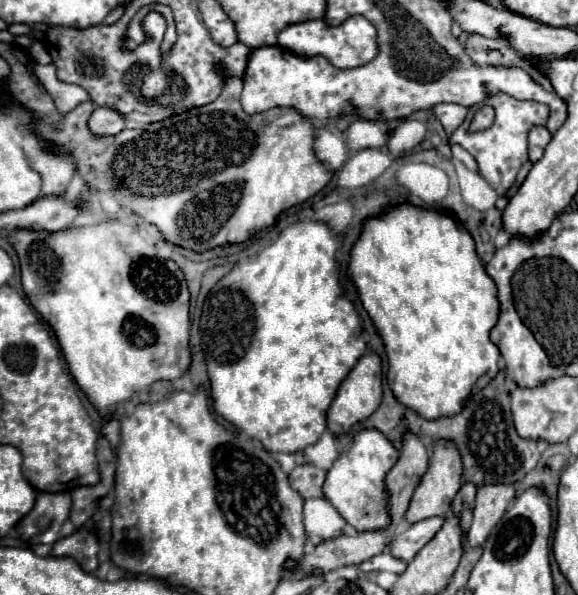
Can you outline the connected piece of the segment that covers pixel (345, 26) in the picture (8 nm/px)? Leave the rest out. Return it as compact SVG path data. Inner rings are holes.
M352 16L340 26L328 26L326 20L308 20L302 24L292 24L278 34L278 44L296 56L312 58L324 56L336 68L354 68L372 60L378 52L376 44L376 28L364 16Z

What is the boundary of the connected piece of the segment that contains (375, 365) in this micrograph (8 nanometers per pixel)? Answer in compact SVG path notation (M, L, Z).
M366 352L358 364L350 370L346 380L340 384L338 394L328 410L328 430L336 436L348 432L354 424L366 420L382 400L382 360L376 352Z

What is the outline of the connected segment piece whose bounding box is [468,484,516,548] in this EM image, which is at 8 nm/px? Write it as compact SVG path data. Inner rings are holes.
M486 484L484 488L478 488L474 520L468 530L470 548L478 548L488 538L488 534L504 516L506 508L512 504L514 498L516 490L510 484Z

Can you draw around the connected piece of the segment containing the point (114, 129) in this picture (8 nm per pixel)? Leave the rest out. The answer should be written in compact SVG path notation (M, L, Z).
M96 108L90 116L90 130L100 136L112 136L124 130L124 116L112 108Z

